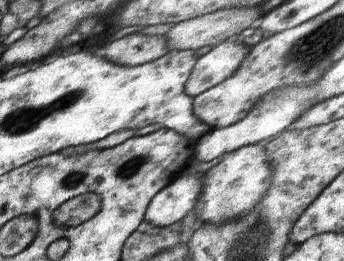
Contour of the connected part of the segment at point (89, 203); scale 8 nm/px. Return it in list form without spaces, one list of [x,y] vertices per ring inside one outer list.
[[[86,193],[75,196],[73,199],[62,203],[54,212],[54,224],[62,228],[77,227],[98,215],[100,210],[100,196],[94,193]]]

